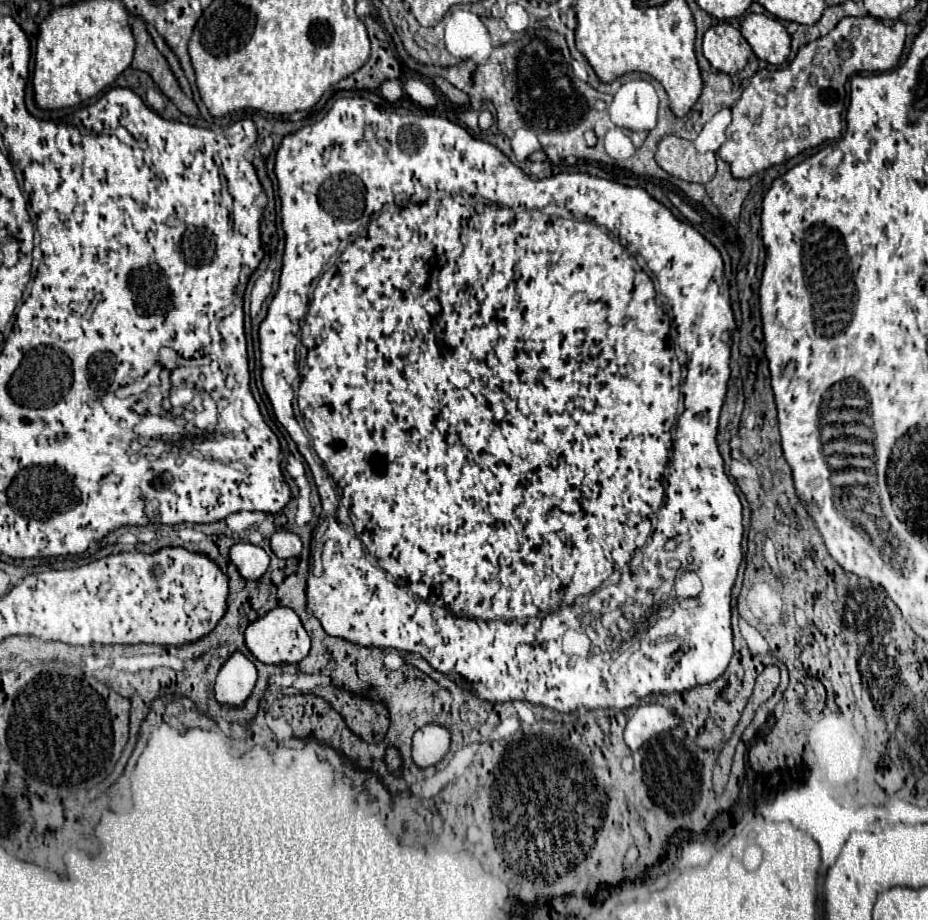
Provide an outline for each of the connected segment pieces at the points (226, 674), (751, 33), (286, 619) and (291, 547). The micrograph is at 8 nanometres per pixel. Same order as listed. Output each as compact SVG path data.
M233 652L219 670L215 696L223 704L243 706L243 702L251 696L255 680L257 680L255 664L245 654Z
M749 14L741 24L741 34L751 44L757 58L769 64L783 64L791 52L791 36L777 18Z
M291 608L271 610L271 612L263 614L261 618L257 618L255 622L251 622L245 628L245 644L247 644L249 652L263 664L297 664L307 656L307 652L311 648L309 636L303 628L299 616Z
M281 530L271 536L271 550L279 558L293 558L293 556L299 556L301 552L301 540L297 534Z

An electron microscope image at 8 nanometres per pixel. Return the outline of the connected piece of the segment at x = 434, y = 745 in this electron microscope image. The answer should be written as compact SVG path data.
M429 724L415 732L413 736L413 760L417 766L427 768L443 760L451 744L451 734L447 728Z

